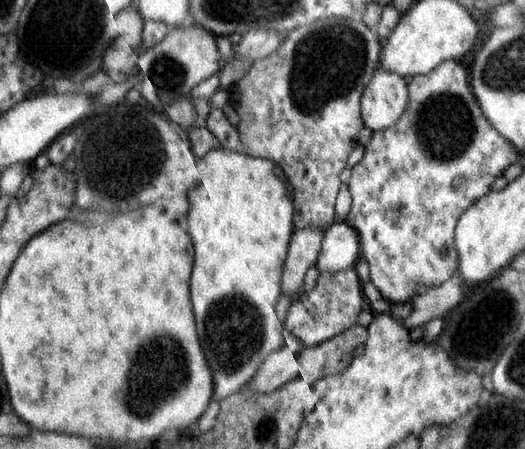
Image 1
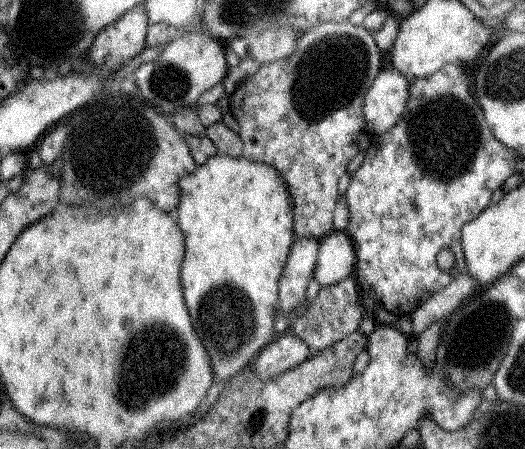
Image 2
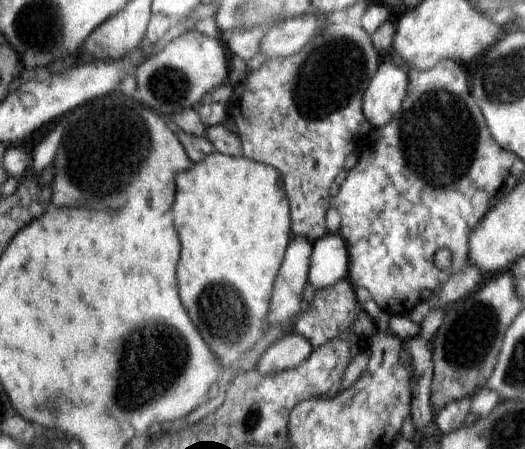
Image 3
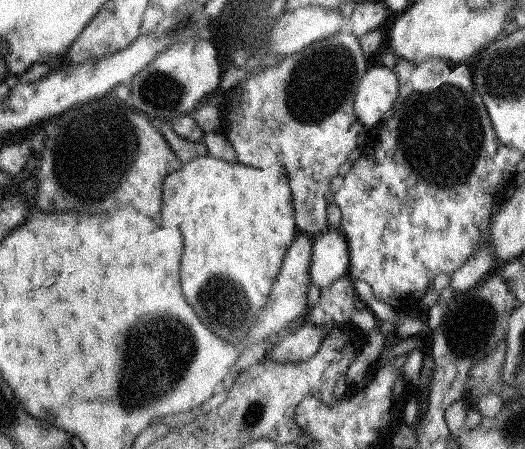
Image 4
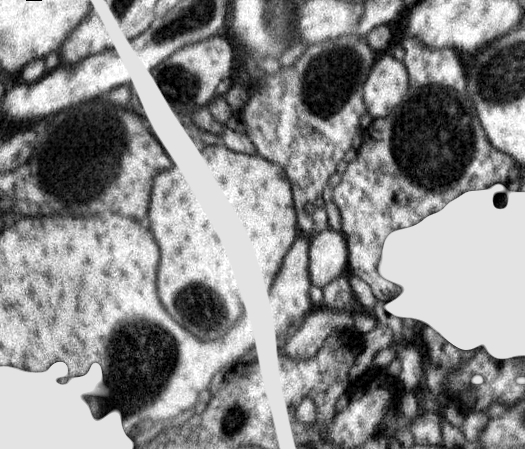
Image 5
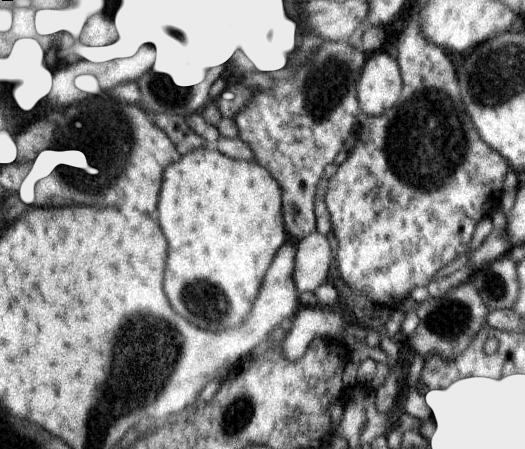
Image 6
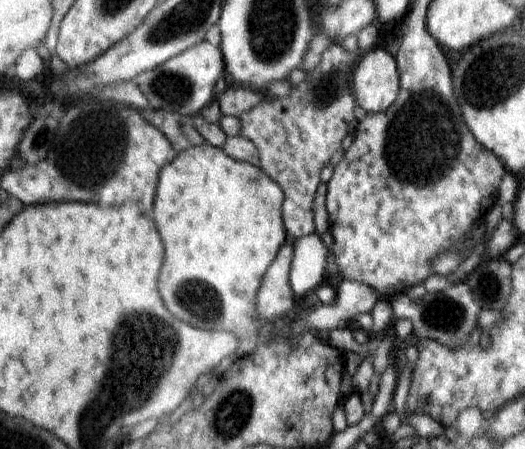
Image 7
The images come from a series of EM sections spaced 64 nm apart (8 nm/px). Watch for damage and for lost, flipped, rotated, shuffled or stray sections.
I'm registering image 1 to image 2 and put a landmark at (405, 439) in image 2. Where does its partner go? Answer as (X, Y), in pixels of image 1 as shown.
(401, 431)

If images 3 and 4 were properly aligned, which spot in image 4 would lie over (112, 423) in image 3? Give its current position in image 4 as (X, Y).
(119, 419)

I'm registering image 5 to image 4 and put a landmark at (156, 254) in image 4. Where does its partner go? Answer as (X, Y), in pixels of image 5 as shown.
(137, 264)

